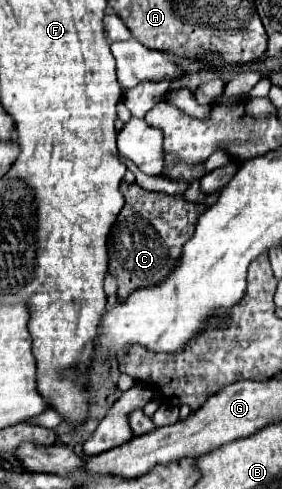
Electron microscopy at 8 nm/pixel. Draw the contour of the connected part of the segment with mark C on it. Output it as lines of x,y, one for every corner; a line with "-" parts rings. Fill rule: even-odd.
126,182
120,184
120,192
126,204
108,236
108,274
118,280
118,296
124,300
132,290
156,284
174,268
182,254
182,244
194,234
196,218
204,206
160,192
146,192
138,184

